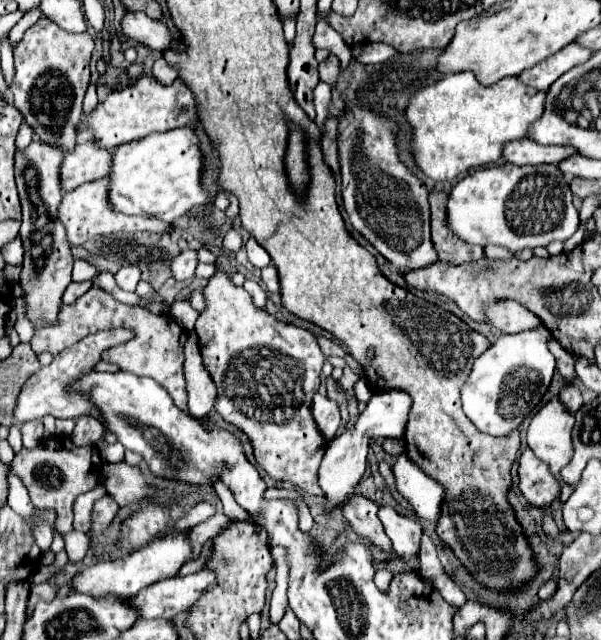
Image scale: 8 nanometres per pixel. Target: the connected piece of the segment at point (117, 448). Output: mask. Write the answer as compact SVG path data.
M107 430L105 434L101 436L96 447L100 450L101 456L104 460L109 463L117 463L123 461L125 448L121 443L108 444L105 441L105 436L107 435Z

